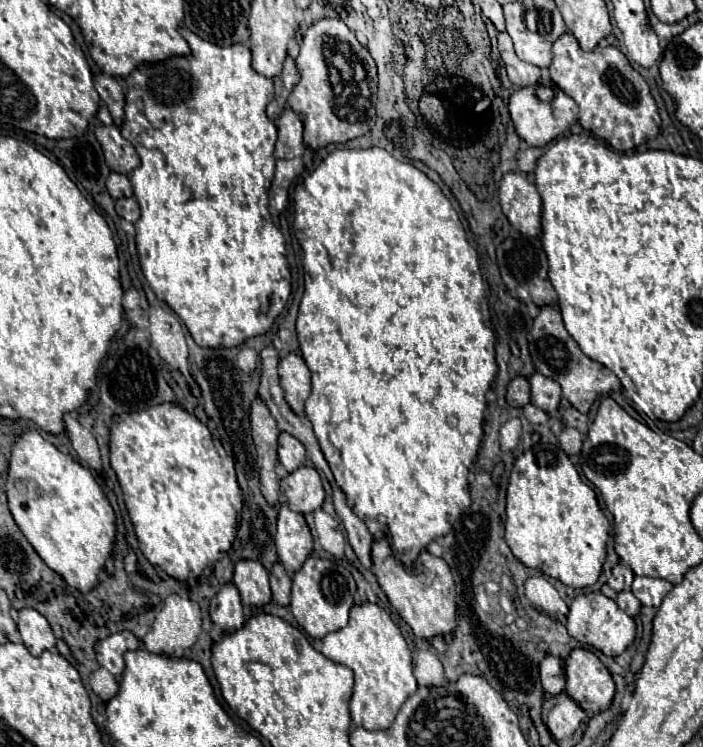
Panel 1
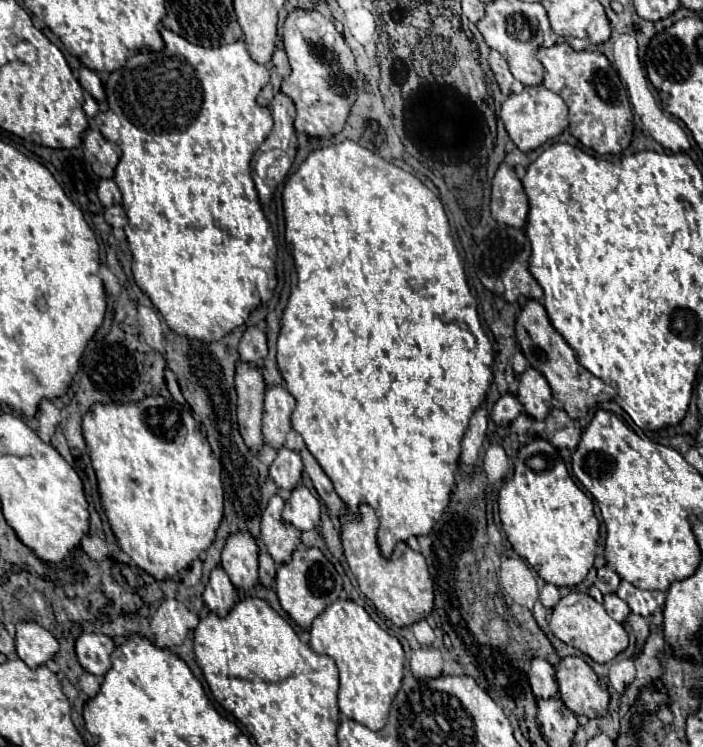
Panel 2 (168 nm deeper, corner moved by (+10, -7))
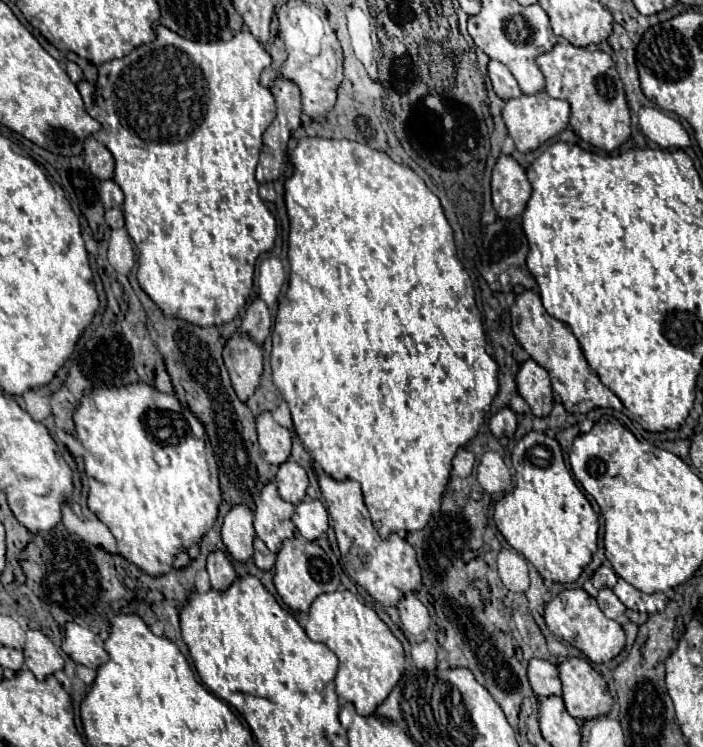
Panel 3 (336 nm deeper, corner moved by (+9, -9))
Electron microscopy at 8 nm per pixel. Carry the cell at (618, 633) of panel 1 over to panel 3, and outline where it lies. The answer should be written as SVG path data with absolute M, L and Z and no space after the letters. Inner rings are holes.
M571 588L571 590L561 590L547 606L545 606L545 624L551 634L555 634L559 640L565 640L579 648L591 662L603 664L615 658L623 646L625 646L625 632L623 628L607 618L601 608L597 606L595 598L591 598L583 588Z

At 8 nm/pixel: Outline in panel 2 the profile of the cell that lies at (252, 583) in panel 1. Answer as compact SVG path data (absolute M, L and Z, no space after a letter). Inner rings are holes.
M232 534L226 540L222 568L234 588L254 588L258 584L258 546L250 534Z

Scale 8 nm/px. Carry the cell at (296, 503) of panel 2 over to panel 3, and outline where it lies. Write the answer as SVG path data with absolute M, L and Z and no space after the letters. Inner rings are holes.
M305 498L301 504L295 506L293 522L307 540L317 540L329 528L329 516L325 506L319 500L311 498Z

